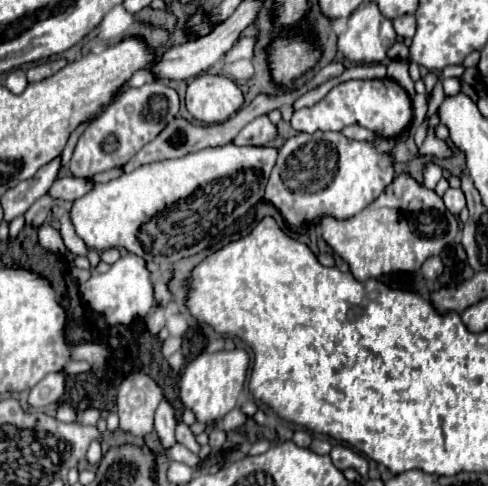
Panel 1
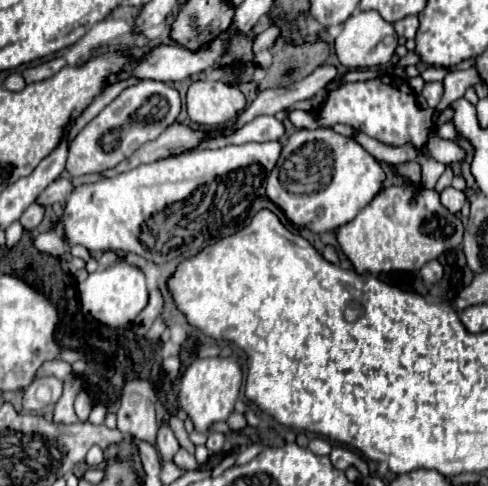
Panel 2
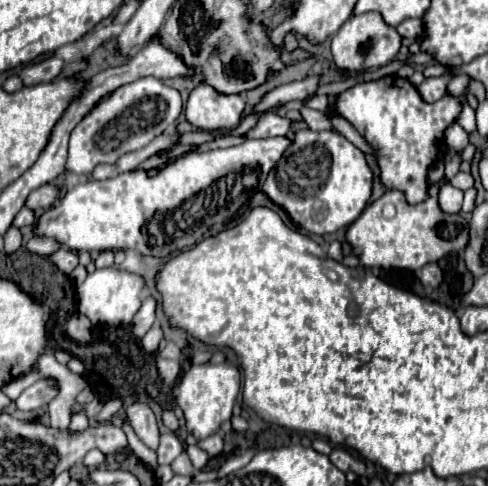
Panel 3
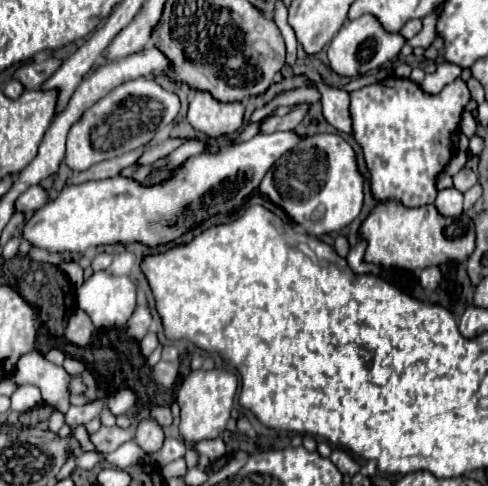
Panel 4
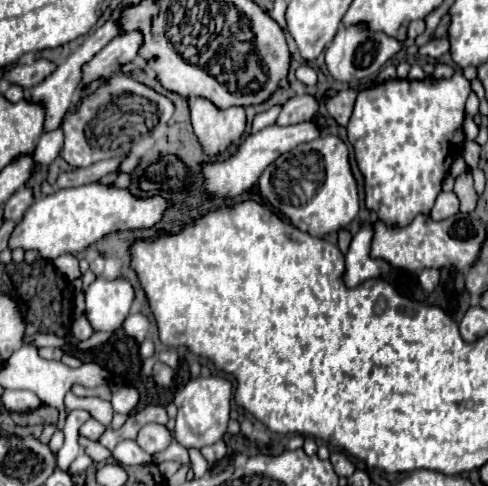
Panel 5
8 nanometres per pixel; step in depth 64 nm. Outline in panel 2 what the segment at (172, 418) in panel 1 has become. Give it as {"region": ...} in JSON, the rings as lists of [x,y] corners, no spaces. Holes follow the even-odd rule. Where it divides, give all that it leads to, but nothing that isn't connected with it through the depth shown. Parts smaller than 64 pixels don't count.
{"region":[[[168,420],[160,424],[156,444],[158,444],[158,450],[160,450],[160,454],[162,454],[164,460],[172,460],[172,456],[174,456],[176,450],[180,448],[180,444],[178,444],[178,440],[176,440],[170,424],[168,424]]]}

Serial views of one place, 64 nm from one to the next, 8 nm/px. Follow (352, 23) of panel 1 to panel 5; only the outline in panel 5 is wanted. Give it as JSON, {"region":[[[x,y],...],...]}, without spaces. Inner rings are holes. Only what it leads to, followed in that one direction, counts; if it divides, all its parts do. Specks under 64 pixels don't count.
{"region":[[[352,24],[352,26],[342,26],[338,34],[334,36],[332,44],[326,48],[326,66],[328,72],[340,80],[340,82],[350,82],[356,84],[360,80],[372,80],[378,70],[394,56],[400,52],[404,42],[386,36],[384,32],[372,32],[364,24]]]}

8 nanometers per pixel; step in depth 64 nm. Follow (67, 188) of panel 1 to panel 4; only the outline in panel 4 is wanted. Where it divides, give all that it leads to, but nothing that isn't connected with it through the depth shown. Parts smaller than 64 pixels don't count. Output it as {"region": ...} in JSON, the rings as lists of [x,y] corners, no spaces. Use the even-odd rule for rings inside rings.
{"region":[[[30,186],[16,202],[16,210],[24,212],[26,216],[32,216],[32,212],[36,212],[36,208],[42,208],[48,202],[48,190],[44,190],[42,186]]]}

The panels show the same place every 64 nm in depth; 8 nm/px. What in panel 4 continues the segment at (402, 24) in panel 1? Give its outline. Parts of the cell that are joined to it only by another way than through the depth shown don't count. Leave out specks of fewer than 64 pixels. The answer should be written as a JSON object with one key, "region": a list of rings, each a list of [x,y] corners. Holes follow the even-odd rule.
{"region":[[[408,20],[408,22],[402,26],[400,34],[402,34],[406,40],[410,40],[410,38],[416,36],[420,30],[422,30],[422,20]]]}

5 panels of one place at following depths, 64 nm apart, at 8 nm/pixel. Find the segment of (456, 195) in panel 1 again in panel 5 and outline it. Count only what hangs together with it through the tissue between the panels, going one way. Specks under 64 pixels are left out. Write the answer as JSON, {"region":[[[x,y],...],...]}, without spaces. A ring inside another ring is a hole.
{"region":[[[440,192],[430,216],[432,216],[432,220],[444,220],[444,218],[456,216],[458,212],[460,212],[458,196],[454,192]]]}

